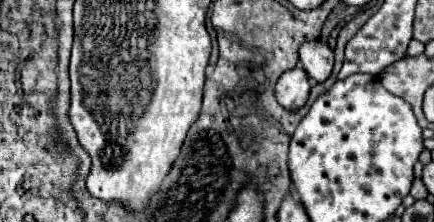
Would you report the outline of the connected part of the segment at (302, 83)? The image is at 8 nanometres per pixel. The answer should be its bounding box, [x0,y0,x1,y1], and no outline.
[276,68,310,110]

